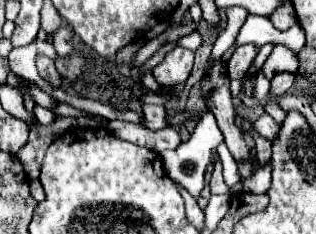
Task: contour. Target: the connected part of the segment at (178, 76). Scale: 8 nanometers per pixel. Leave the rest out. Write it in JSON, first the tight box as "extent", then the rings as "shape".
{"extent":[153,47,195,87],"shape":[[[175,47],[173,51],[169,51],[165,55],[165,59],[153,69],[157,83],[161,83],[163,87],[173,87],[173,85],[185,83],[191,73],[191,67],[193,67],[193,57],[195,57],[195,53],[189,49],[183,49],[183,47]]]}

